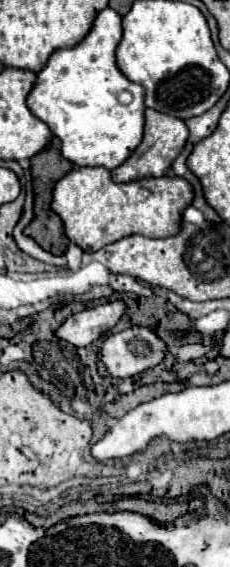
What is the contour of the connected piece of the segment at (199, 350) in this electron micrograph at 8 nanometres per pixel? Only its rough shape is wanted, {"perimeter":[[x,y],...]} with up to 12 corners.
{"perimeter":[[187,343],[175,351],[179,361],[203,357],[211,343]]}

